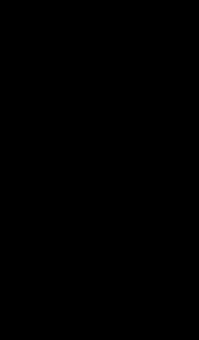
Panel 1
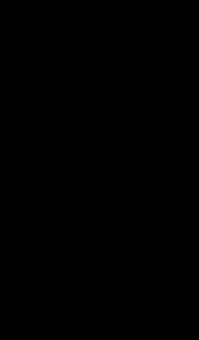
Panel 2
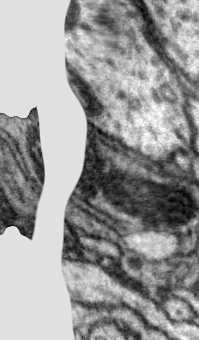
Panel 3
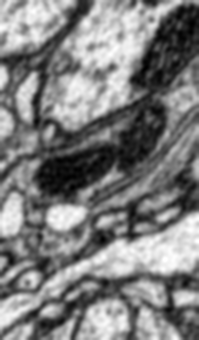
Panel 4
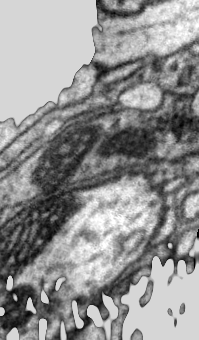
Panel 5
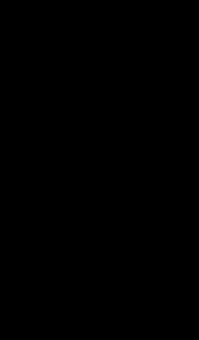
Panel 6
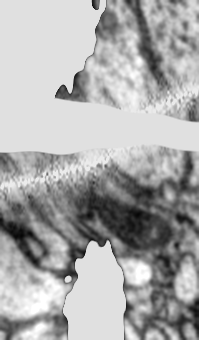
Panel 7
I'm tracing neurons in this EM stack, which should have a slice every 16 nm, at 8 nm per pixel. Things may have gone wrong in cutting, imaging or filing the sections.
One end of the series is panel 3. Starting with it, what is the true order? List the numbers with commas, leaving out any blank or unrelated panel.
3, 4, 7, 5

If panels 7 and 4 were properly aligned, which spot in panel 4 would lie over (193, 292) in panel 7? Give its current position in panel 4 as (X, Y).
(1, 227)

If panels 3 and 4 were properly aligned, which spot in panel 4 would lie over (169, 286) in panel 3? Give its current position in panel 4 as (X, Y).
(42, 256)

